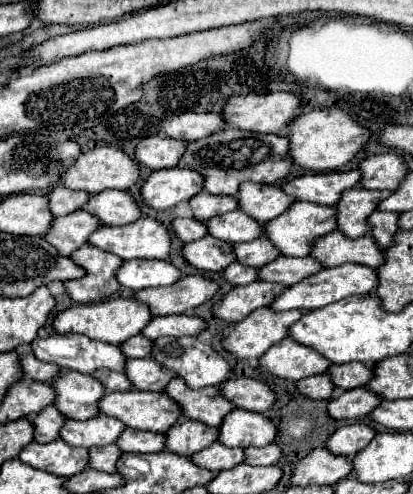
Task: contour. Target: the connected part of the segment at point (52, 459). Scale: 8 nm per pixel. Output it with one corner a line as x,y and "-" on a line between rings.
57,439
51,443
29,443
19,453
19,459
39,471
47,471
61,477
71,477
87,467
87,451
71,447
65,441

